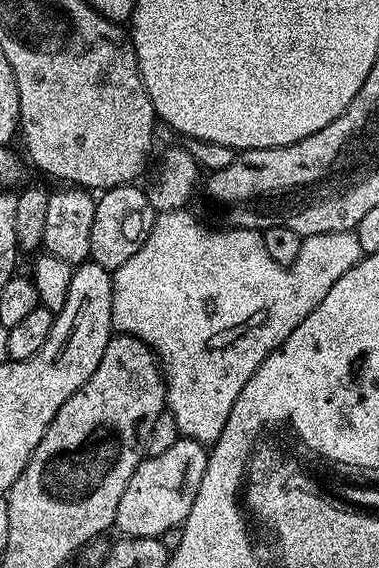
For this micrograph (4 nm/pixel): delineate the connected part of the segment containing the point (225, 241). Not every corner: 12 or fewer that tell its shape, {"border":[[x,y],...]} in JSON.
{"border":[[156,216],[111,274],[180,434],[210,446],[257,367],[363,260],[288,267],[257,229]]}

